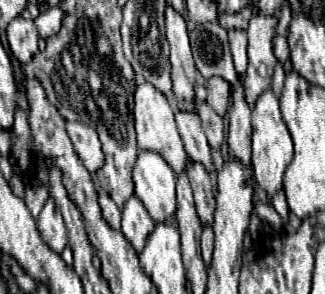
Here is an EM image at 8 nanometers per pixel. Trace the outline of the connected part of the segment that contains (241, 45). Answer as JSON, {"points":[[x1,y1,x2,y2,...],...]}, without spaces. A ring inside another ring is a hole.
{"points":[[229,29,229,45,237,73,245,73,247,69,247,33,243,29]]}

